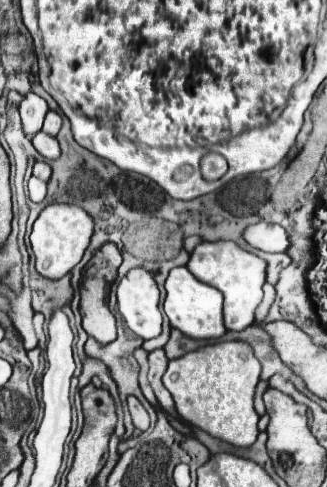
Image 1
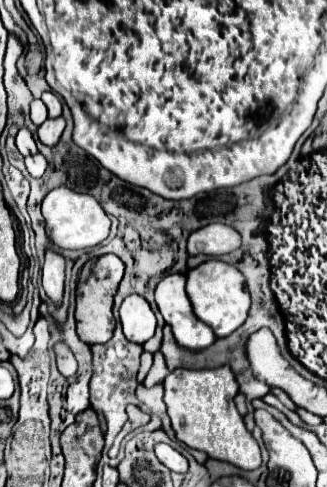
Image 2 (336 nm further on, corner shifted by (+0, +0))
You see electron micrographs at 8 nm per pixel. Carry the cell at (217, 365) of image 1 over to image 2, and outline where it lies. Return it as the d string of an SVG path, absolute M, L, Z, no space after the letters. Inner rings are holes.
M230 366L184 370L178 368L166 376L164 402L176 438L190 448L204 450L210 458L230 462L242 470L254 470L260 466L260 446L254 436L246 430L242 416L236 410L234 396L238 394L238 382Z

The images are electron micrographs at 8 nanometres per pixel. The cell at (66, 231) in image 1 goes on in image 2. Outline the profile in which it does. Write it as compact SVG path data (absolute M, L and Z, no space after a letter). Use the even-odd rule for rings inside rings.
M66 186L48 192L48 196L42 202L42 216L46 220L48 238L54 246L62 250L82 250L98 246L102 240L106 240L110 232L110 218L98 204L98 200L94 200L88 194L78 194Z

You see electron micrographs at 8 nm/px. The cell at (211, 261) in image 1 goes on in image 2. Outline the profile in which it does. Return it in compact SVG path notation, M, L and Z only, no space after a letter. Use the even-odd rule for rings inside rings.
M210 258L210 260L202 262L200 266L188 270L186 278L188 278L186 292L190 296L196 316L202 322L206 322L218 338L230 336L236 328L240 328L246 322L246 316L250 310L250 292L246 288L244 274L238 272L236 266Z

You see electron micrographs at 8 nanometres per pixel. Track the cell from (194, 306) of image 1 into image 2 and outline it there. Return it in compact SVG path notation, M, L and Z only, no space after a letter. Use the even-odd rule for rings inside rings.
M170 274L162 278L162 282L156 286L156 304L166 324L172 326L174 338L180 346L202 350L214 344L216 334L194 314L192 302L186 294L184 274Z

